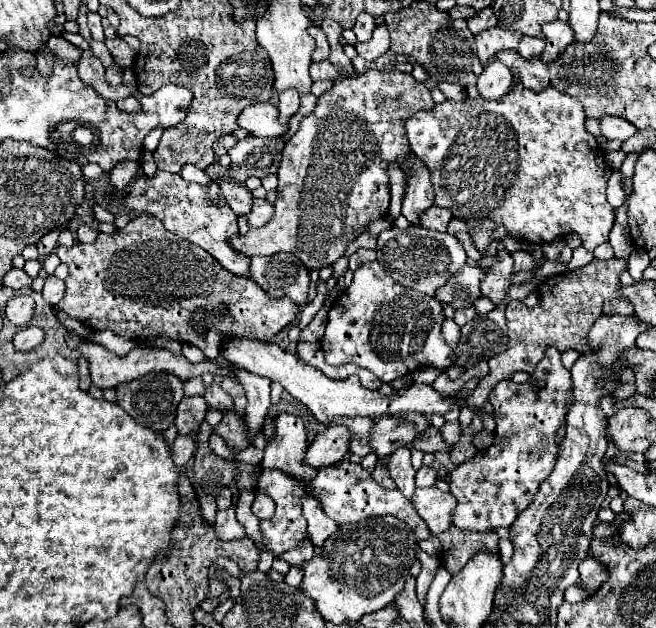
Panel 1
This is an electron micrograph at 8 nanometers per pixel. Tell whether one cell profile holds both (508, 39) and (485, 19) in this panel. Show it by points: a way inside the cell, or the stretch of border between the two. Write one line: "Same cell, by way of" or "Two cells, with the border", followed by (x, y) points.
Two cells, with the border (475, 36), (481, 33), (481, 31), (486, 31), (498, 26)

